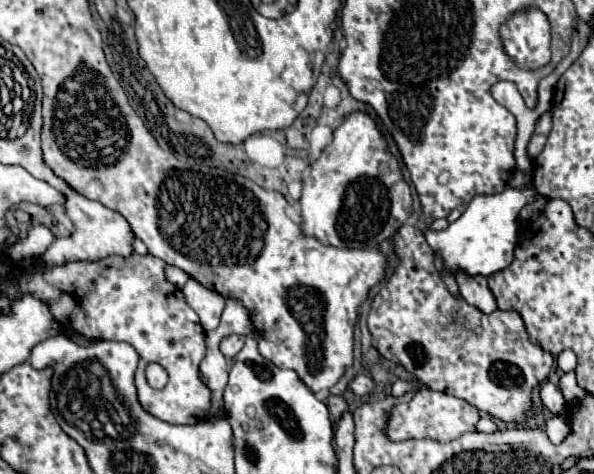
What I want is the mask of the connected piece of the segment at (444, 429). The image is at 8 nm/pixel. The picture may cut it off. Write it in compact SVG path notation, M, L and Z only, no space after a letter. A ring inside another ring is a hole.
M421 388L415 392L413 400L407 404L397 404L391 412L391 420L387 426L387 436L391 440L409 440L409 438L431 438L439 442L447 442L459 438L465 432L473 432L479 420L479 412L461 398L435 392L431 388Z

